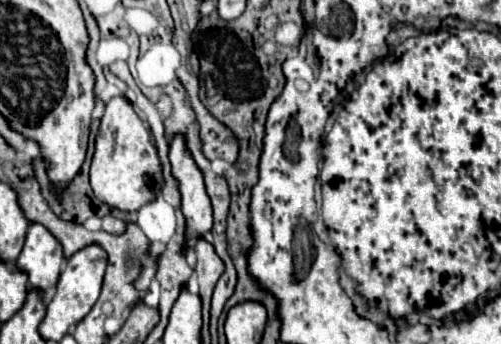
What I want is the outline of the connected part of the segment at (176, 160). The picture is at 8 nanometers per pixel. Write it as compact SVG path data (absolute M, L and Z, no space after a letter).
M183 134L173 136L169 160L171 160L173 176L179 180L179 190L181 190L181 198L183 198L181 210L187 218L187 240L205 236L213 224L211 200L205 192L203 172L195 164Z

